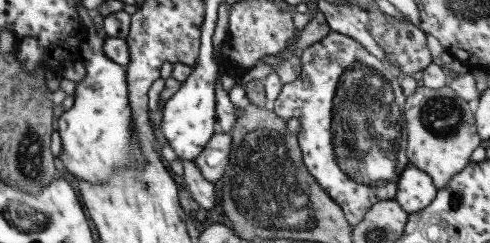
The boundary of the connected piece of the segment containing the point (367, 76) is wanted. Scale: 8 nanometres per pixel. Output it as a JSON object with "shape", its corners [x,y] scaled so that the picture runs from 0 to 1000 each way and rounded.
{"shape":[[[671,128],[661,156],[616,202],[612,230],[612,305],[604,329],[573,354],[555,453],[576,498],[594,486],[608,498],[602,560],[618,683],[653,778],[696,856],[708,918],[720,934],[761,840],[806,815],[814,716],[833,679],[822,469],[827,395],[812,346],[816,325],[733,173],[686,128]]]}

